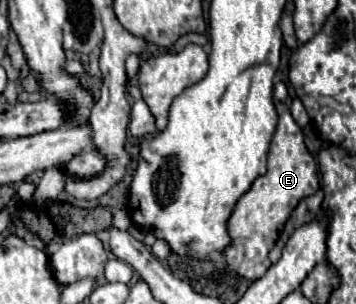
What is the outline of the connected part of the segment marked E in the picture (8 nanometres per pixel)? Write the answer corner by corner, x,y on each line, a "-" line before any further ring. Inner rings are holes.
277,101
275,103
279,113
277,131
271,141
271,153
269,153
269,165
267,173
259,177
251,189
239,199
239,203
233,209
233,215
229,219
229,235
231,245
223,251
227,257
227,265
237,275
245,277
247,281
255,281
265,275
265,271
271,267
269,251
273,249
279,229
289,219
291,211
297,207
297,203
305,195
313,195
319,189
319,175
313,155
307,151
301,127
295,123
295,119
289,113
289,105

